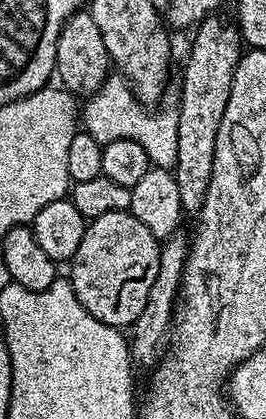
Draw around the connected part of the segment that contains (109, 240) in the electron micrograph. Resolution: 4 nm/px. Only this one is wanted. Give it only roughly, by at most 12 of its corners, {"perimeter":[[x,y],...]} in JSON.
{"perimeter":[[129,211],[89,220],[68,278],[119,329],[144,313],[160,241]]}

